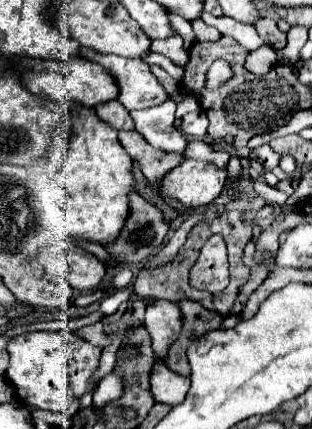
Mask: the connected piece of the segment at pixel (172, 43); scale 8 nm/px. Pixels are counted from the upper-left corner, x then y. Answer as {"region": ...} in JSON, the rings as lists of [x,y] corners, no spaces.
{"region":[[[179,35],[169,37],[169,39],[155,39],[153,51],[163,53],[165,57],[169,57],[179,67],[185,67],[185,63],[189,61],[189,53],[183,49],[183,39]]]}

